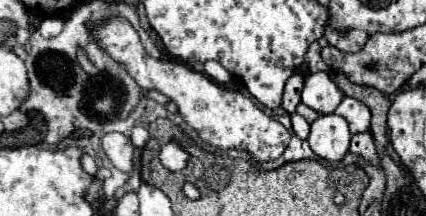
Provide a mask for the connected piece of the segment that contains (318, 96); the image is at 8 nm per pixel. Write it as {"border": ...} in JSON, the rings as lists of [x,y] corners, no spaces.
{"border":[[[312,73],[306,77],[304,91],[302,91],[302,103],[318,113],[334,113],[334,109],[344,99],[344,93],[340,87],[328,77],[328,73]]]}

